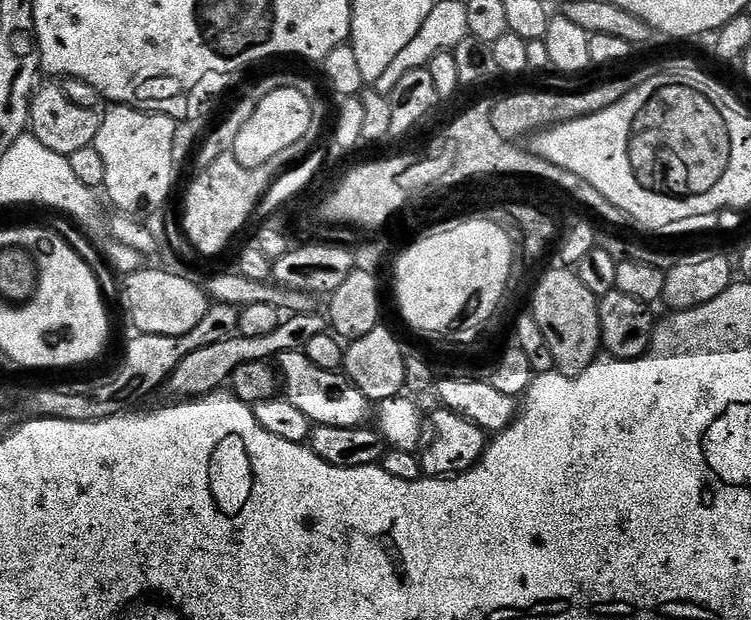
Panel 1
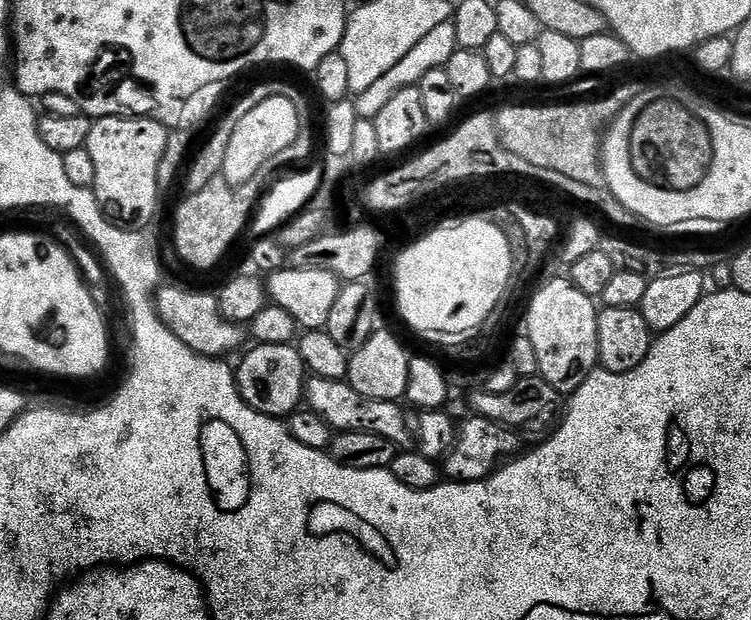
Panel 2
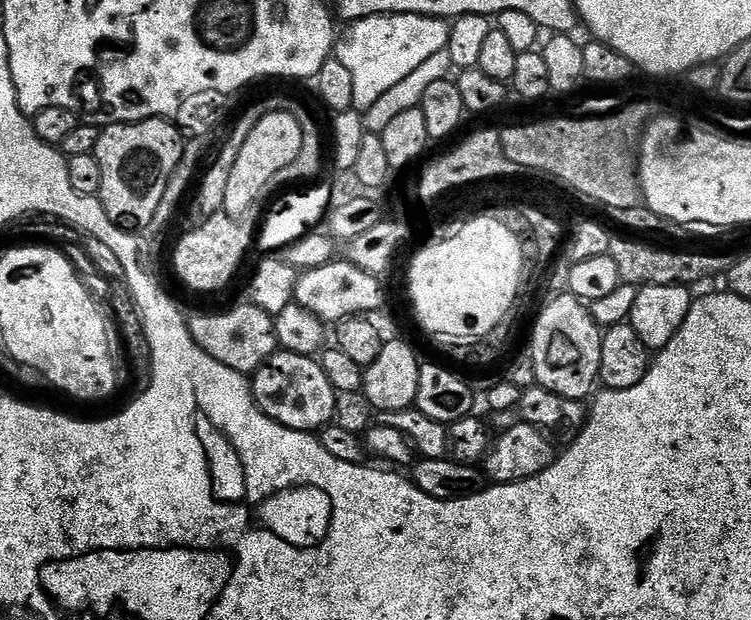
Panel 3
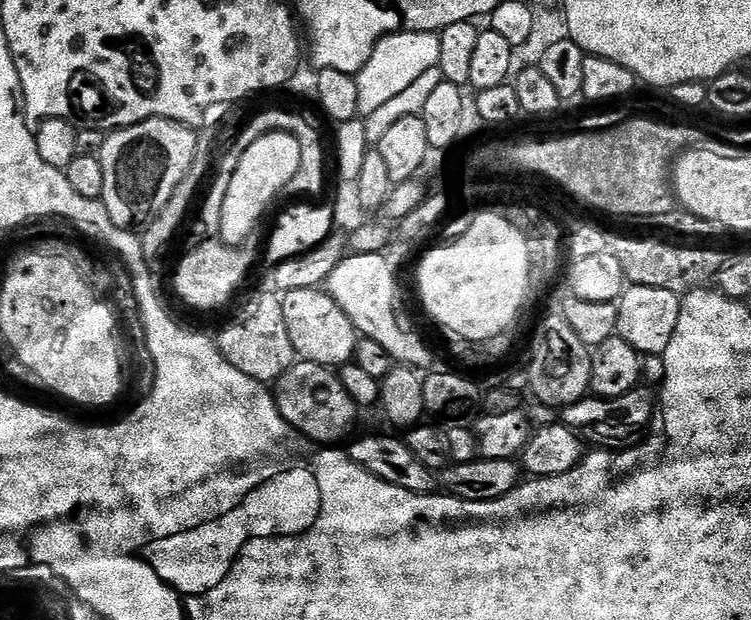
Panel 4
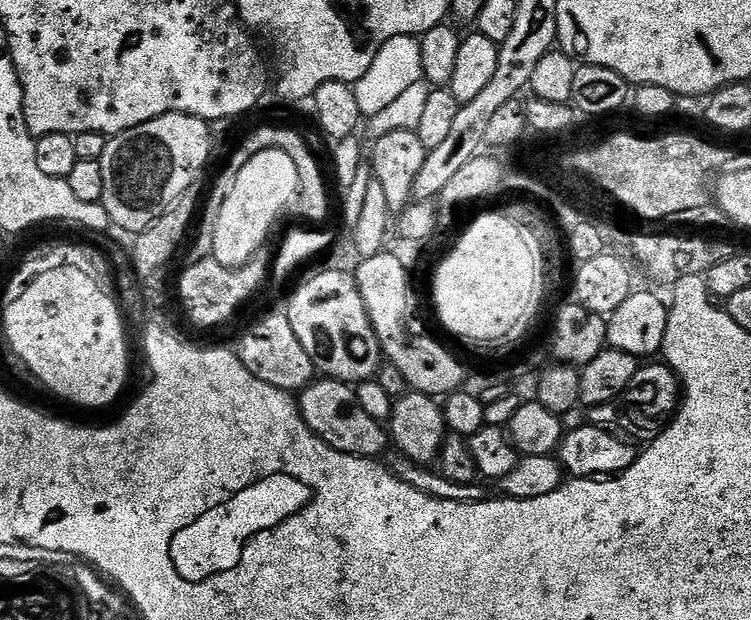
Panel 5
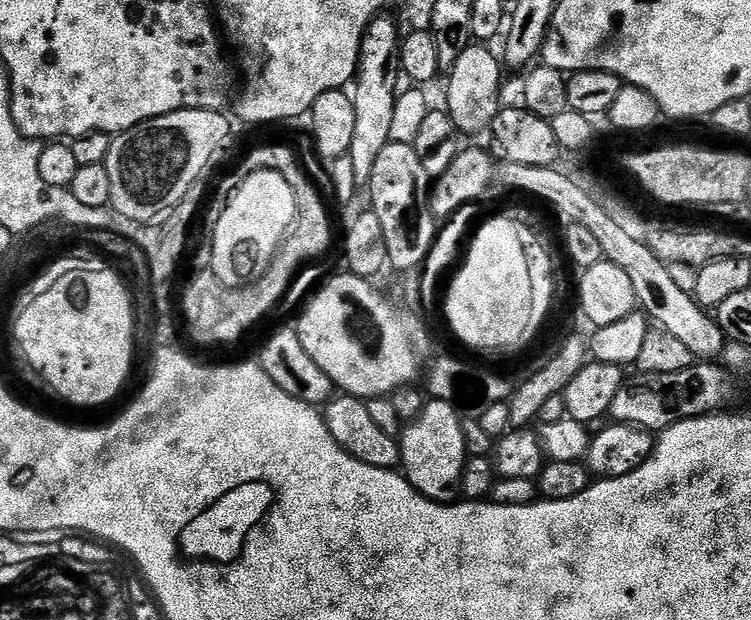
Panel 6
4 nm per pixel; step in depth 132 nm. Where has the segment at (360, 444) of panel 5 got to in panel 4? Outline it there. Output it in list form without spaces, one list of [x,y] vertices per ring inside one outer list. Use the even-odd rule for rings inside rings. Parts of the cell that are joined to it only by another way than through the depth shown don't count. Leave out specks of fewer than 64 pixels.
[[[300,360],[292,365],[282,378],[278,378],[271,389],[278,414],[290,427],[306,440],[320,446],[336,446],[348,436],[348,431],[356,424],[357,404],[346,394],[339,375],[331,368],[323,368],[309,360]]]

